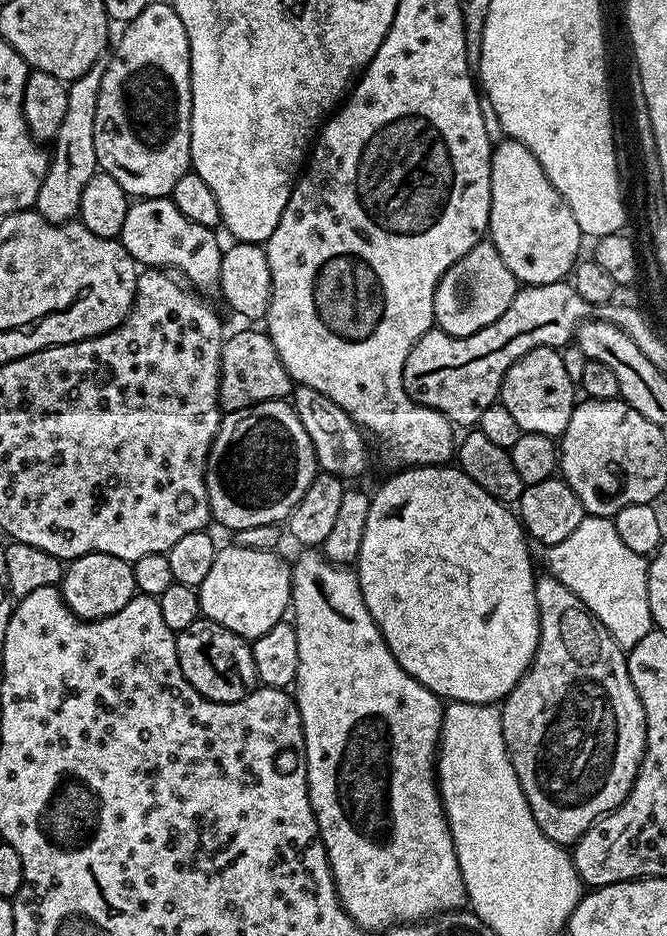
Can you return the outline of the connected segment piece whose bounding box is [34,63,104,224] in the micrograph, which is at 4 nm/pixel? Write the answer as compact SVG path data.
M98 63L68 84L66 118L62 118L56 139L51 141L48 169L42 177L34 205L34 211L52 224L66 224L79 217L82 190L86 190L86 182L90 182L98 171L94 150L94 110L98 110L98 90L102 90L103 77L104 64Z

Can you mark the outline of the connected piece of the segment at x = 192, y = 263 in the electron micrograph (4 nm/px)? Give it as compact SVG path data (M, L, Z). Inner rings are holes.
M153 196L129 203L126 222L122 222L118 239L137 265L171 270L183 277L195 291L216 294L220 291L220 267L224 257L222 243L216 235L213 229L190 222L169 197Z

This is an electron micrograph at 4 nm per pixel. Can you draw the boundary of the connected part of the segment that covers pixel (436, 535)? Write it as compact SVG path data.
M427 464L421 468L405 467L396 470L392 477L377 492L371 493L370 514L366 518L366 534L362 534L362 550L358 561L358 575L362 598L386 642L390 654L422 686L426 686L448 702L470 702L471 704L496 704L514 690L514 686L532 665L532 659L540 637L540 615L536 605L536 578L532 572L532 556L528 553L529 541L518 519L517 513L507 504L499 504L474 478L470 478L458 466Z

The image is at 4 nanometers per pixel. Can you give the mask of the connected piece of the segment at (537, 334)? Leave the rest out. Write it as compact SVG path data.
M567 279L521 287L510 302L510 306L502 314L502 318L490 322L490 326L474 334L451 336L439 330L422 334L422 338L418 338L418 342L412 347L404 363L404 389L408 391L415 404L430 406L430 410L438 410L447 420L451 420L453 425L479 425L482 410L486 410L486 406L497 403L506 370L510 370L510 366L514 366L514 362L518 362L522 354L530 354L530 350L535 348L560 350L571 345L576 329L584 323L589 312L590 305L582 298L578 298L574 286Z

